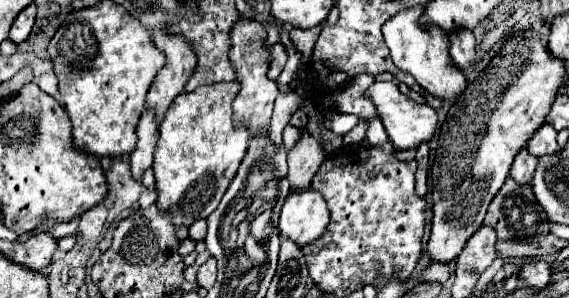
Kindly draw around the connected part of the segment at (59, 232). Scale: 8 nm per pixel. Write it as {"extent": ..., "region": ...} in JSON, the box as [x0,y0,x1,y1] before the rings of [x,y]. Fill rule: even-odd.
{"extent":[50,218,80,238],"region":[[[75,218],[68,223],[57,223],[52,226],[50,229],[50,233],[55,238],[63,238],[66,236],[70,236],[76,233],[80,218]],[[77,219],[77,225],[73,225],[73,221]]]}

